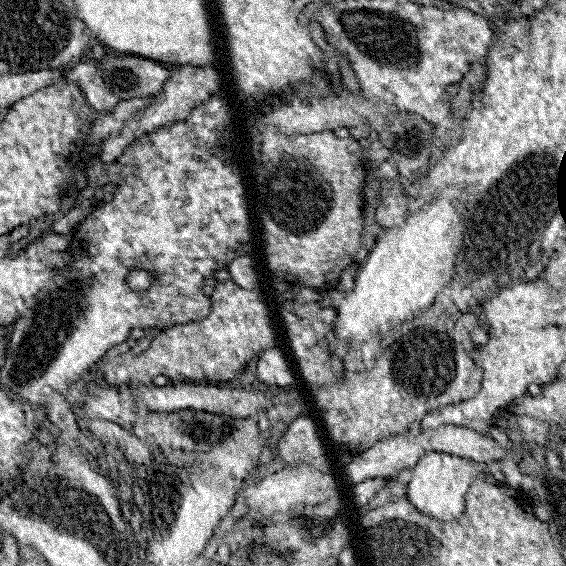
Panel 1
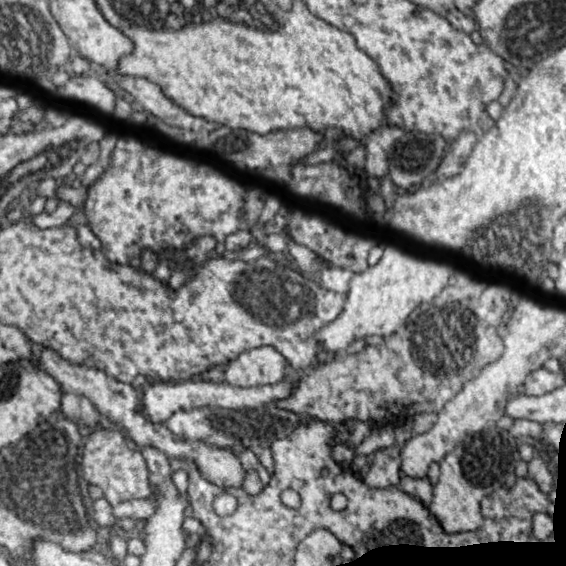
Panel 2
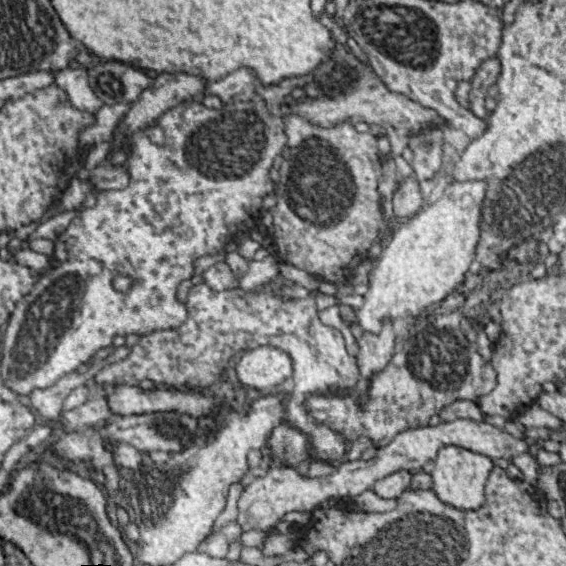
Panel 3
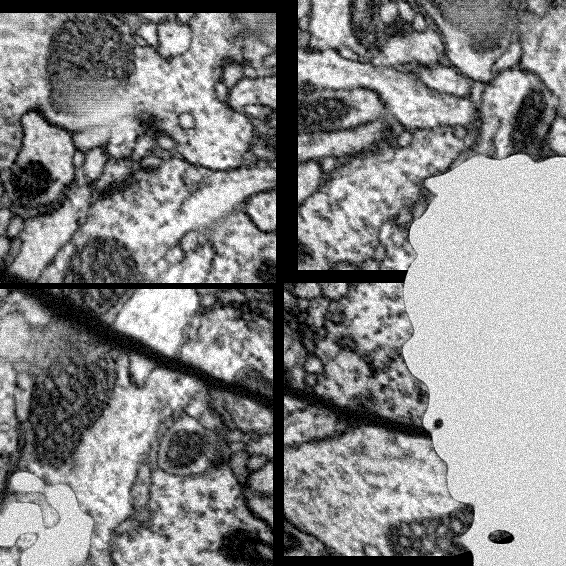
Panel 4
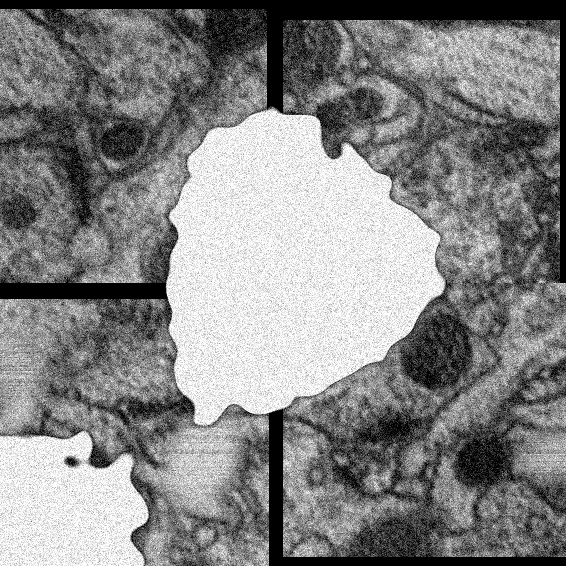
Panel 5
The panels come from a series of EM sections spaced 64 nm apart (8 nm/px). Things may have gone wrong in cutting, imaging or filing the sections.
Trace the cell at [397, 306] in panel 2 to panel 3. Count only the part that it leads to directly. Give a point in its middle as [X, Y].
[426, 258]

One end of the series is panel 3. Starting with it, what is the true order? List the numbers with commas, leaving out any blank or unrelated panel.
3, 1, 4, 5, 2

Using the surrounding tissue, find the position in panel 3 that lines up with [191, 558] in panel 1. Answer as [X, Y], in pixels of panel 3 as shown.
[182, 560]

